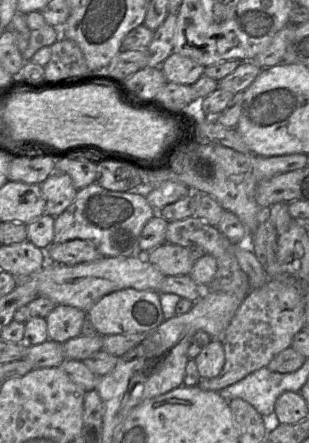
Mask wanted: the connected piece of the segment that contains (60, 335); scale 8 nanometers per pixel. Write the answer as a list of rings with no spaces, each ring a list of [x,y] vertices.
[[[57,305],[47,316],[48,340],[64,343],[81,335],[87,312],[73,306]]]

